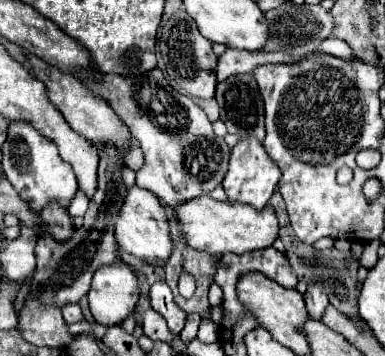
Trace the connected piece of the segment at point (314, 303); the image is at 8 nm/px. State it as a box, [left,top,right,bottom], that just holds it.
[304,283,328,321]

